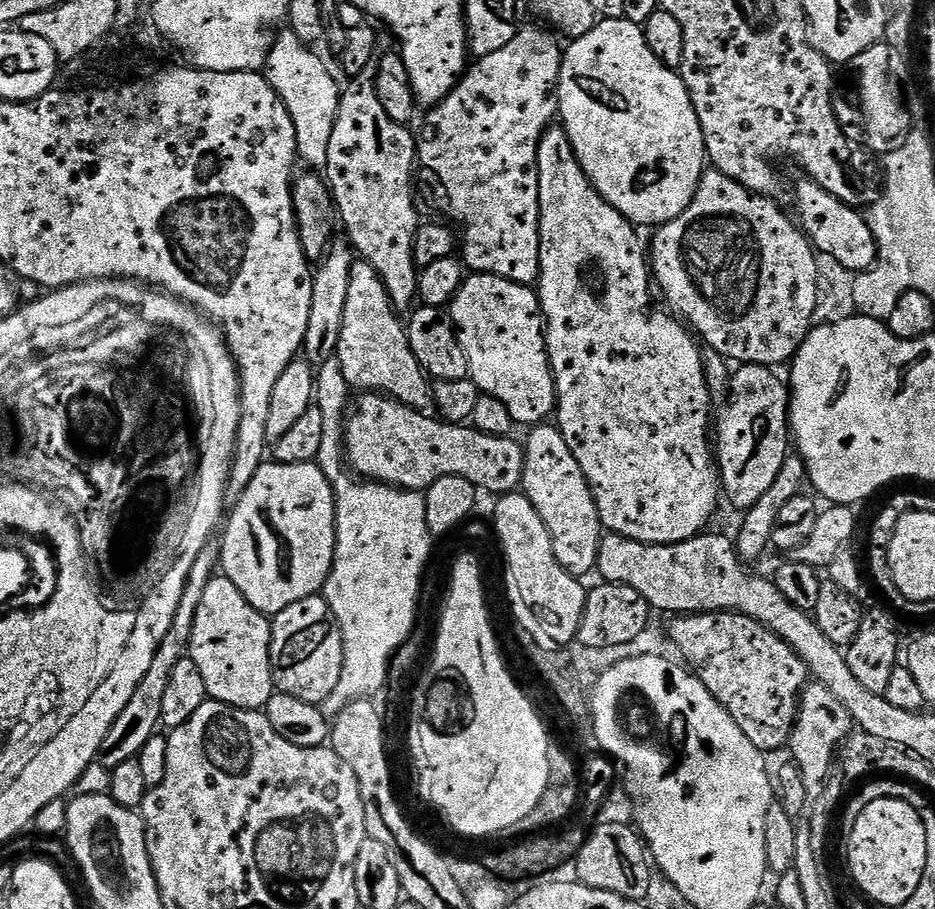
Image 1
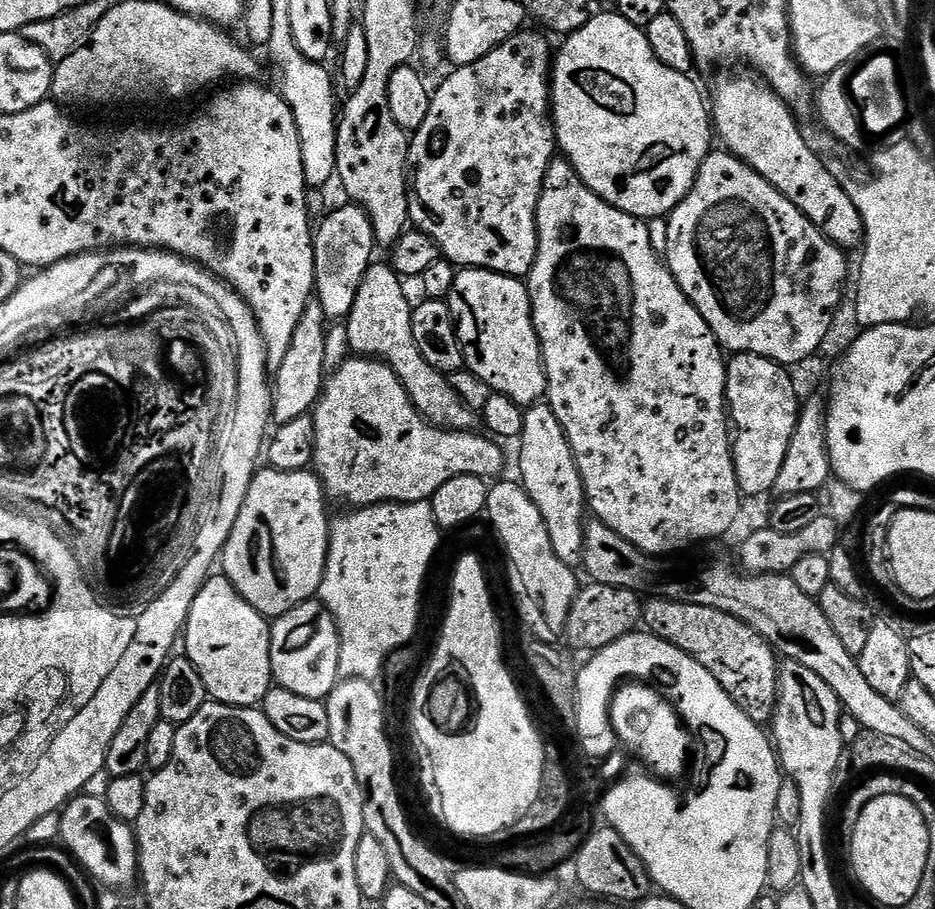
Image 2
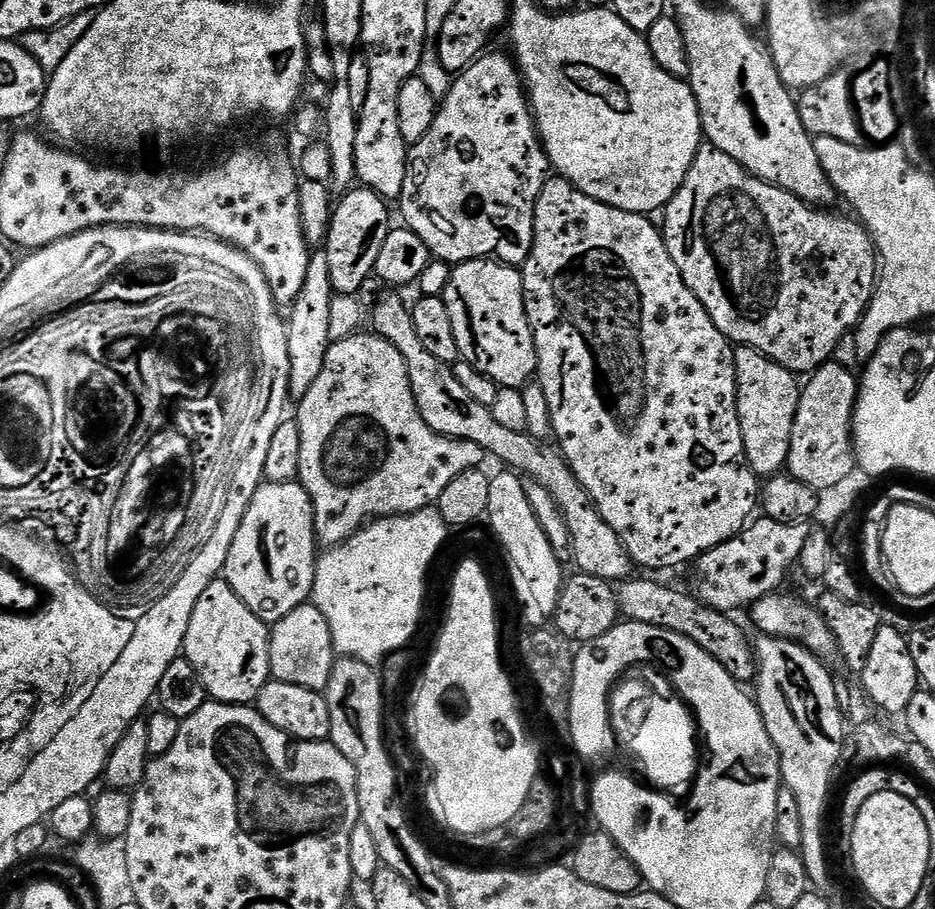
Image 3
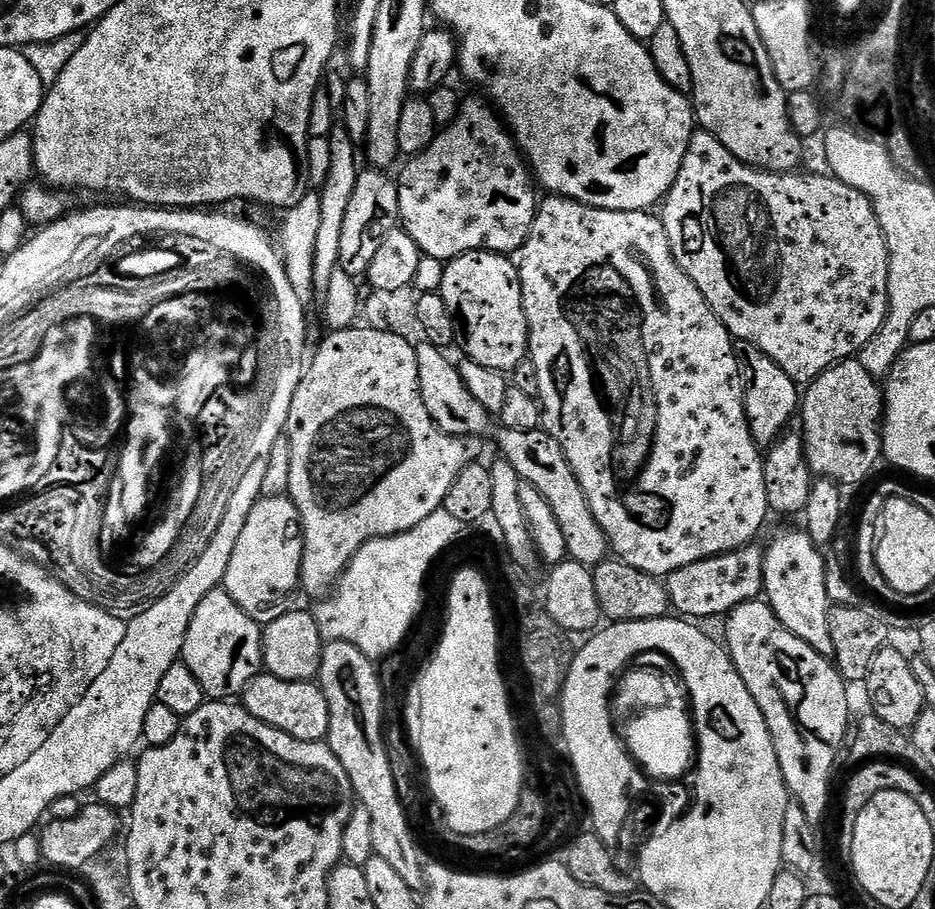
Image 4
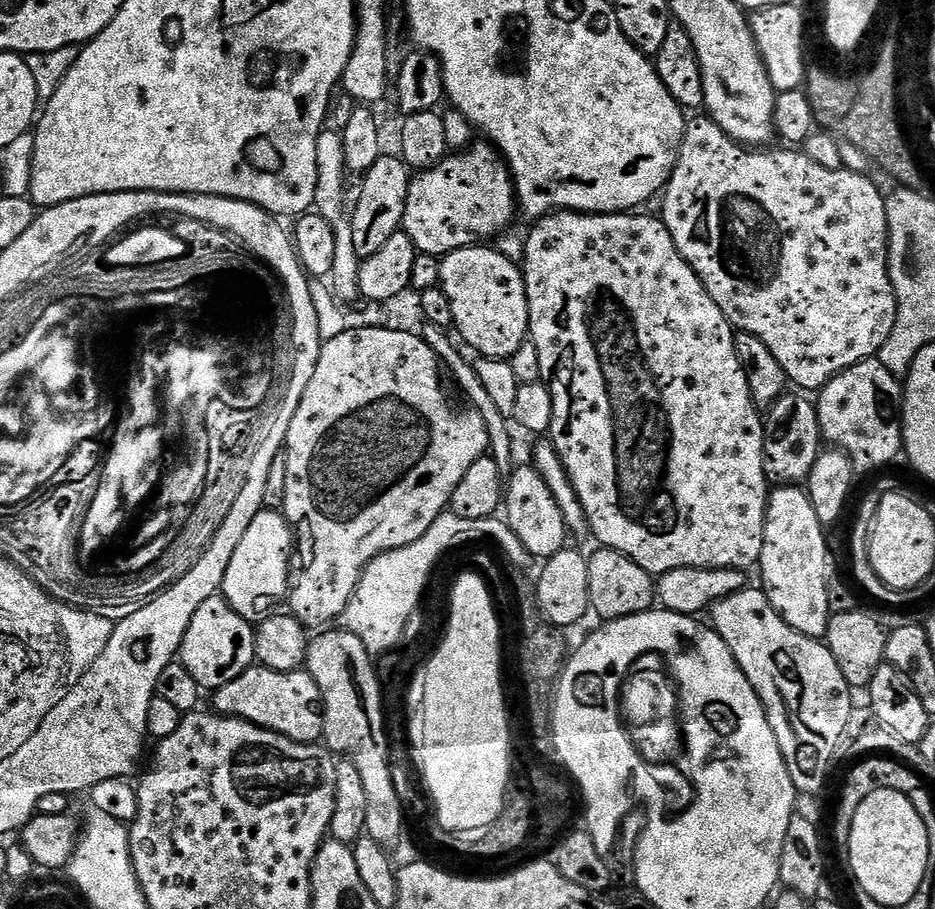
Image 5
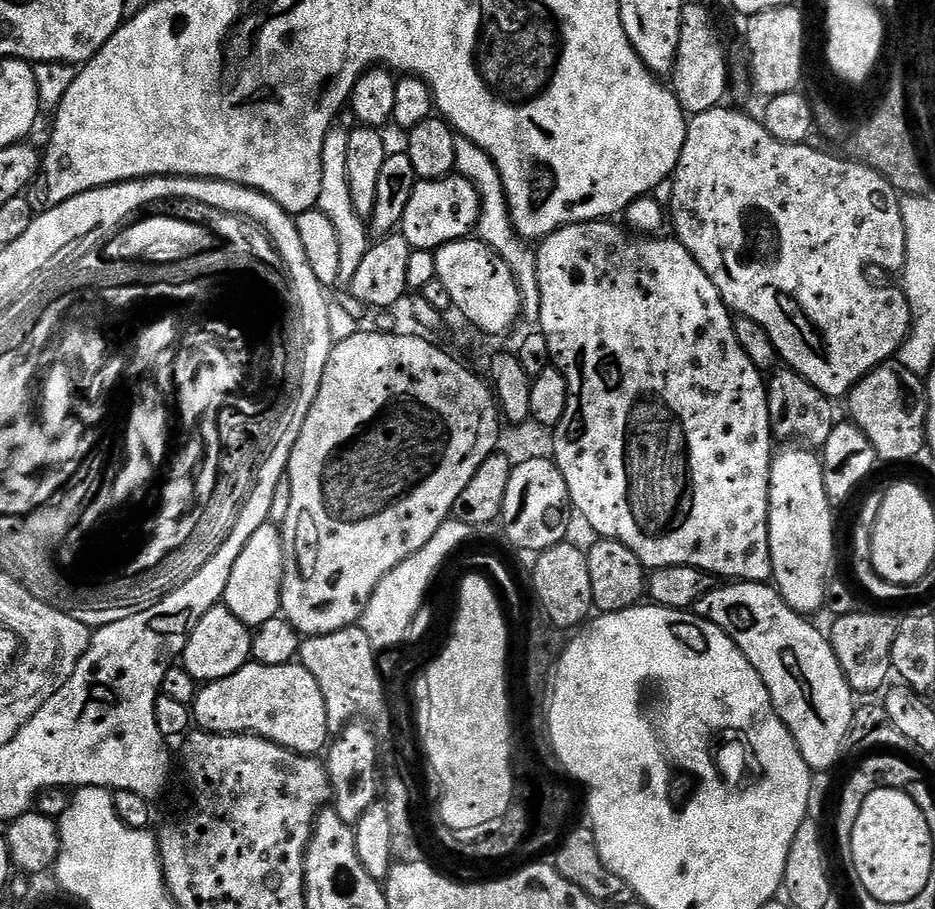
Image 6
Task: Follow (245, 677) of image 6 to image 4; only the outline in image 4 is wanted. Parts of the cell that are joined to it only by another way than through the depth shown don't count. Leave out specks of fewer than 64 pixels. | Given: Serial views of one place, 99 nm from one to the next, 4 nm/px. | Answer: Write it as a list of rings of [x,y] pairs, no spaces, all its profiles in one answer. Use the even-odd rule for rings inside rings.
[[[261,674],[255,676],[248,687],[242,693],[242,706],[254,718],[298,738],[302,742],[320,742],[327,737],[330,726],[330,706],[326,706],[326,694],[320,688],[319,683],[303,680],[302,682],[290,682],[277,676]]]

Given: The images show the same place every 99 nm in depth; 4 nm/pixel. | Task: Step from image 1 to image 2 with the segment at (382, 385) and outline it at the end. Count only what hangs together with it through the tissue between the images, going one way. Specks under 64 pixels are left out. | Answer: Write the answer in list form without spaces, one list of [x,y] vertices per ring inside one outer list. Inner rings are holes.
[[[374,262],[368,267],[362,278],[362,286],[358,286],[358,298],[354,298],[354,306],[346,317],[349,349],[357,357],[380,360],[390,366],[390,370],[398,374],[410,402],[429,424],[454,432],[473,431],[477,427],[475,424],[478,424],[478,413],[470,410],[470,406],[466,406],[466,402],[458,398],[458,394],[450,386],[448,376],[434,370],[434,366],[430,366],[430,362],[422,358],[414,342],[414,304],[413,301],[408,301],[404,285],[405,281],[391,263]]]

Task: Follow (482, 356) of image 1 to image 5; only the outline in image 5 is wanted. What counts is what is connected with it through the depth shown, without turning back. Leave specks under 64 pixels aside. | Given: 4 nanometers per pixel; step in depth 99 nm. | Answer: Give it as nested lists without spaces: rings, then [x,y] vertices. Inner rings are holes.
[[[473,246],[449,252],[440,262],[439,287],[450,298],[452,323],[455,331],[460,331],[459,339],[476,351],[480,356],[495,360],[508,360],[528,339],[528,299],[524,285],[523,271],[512,260],[507,260],[500,252],[488,248],[492,246]]]

